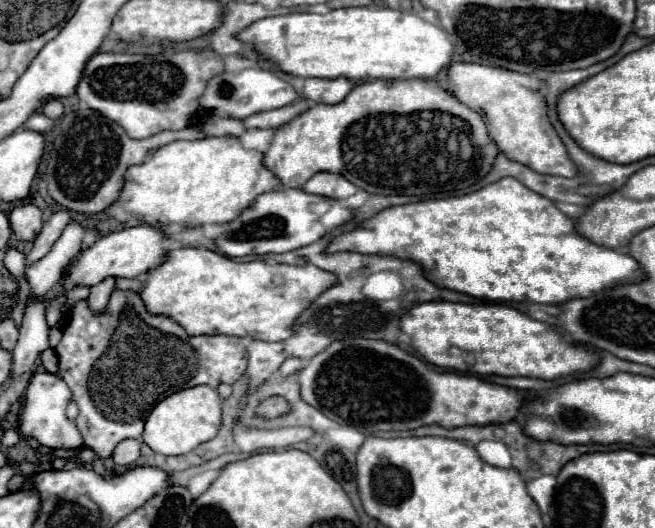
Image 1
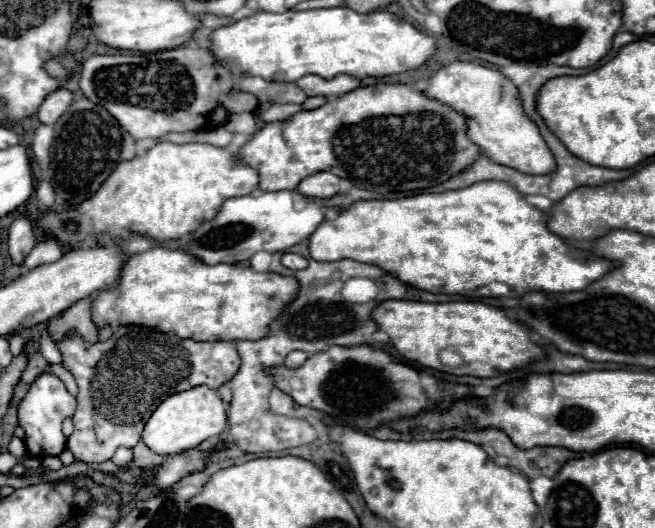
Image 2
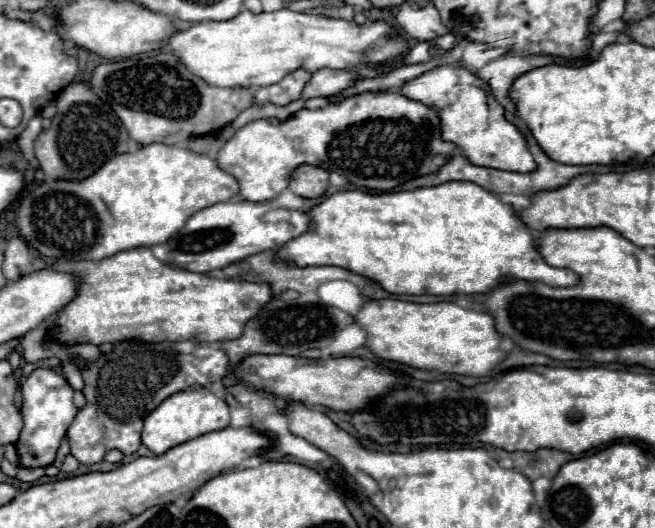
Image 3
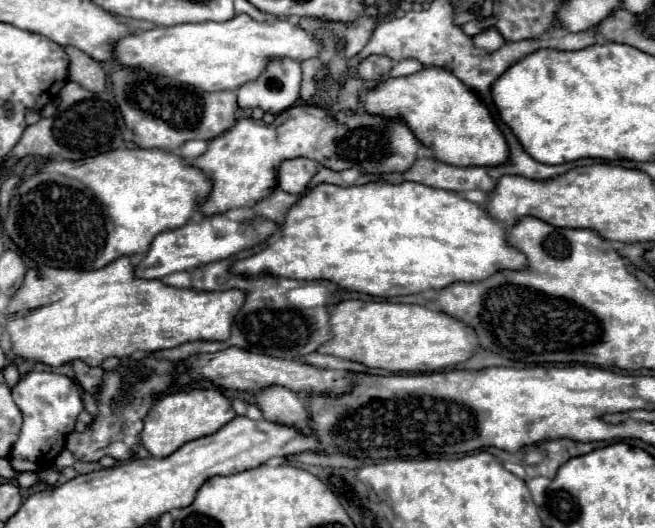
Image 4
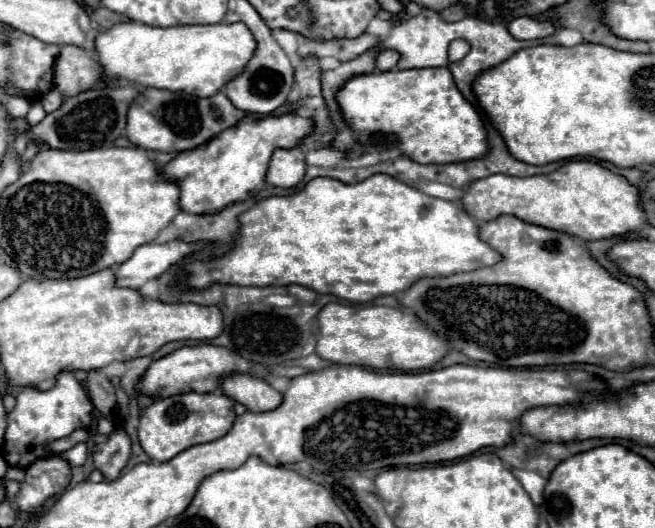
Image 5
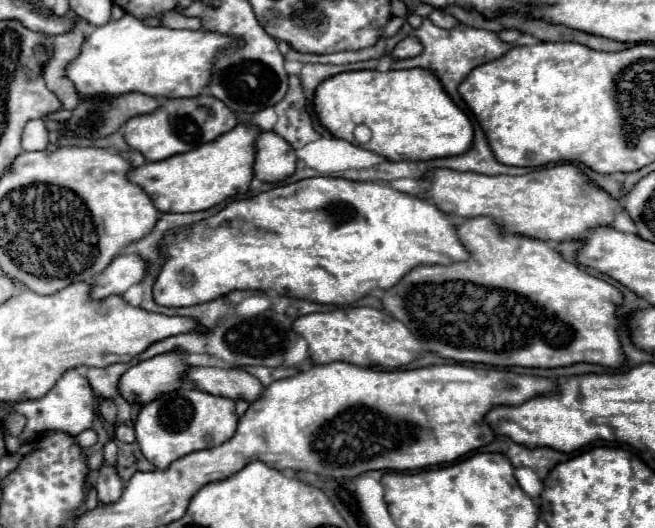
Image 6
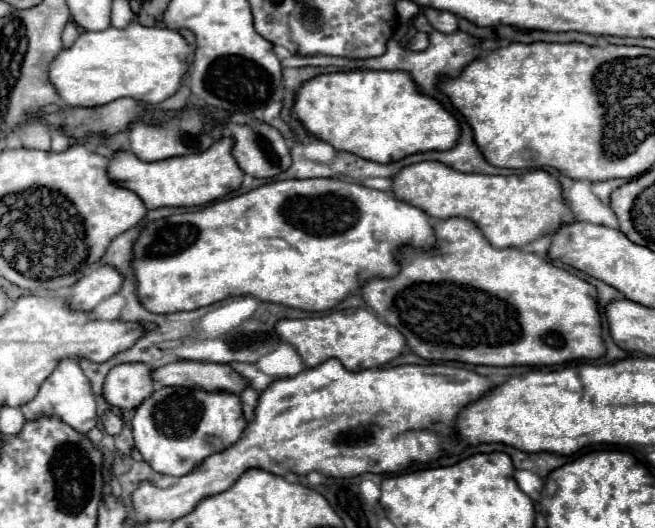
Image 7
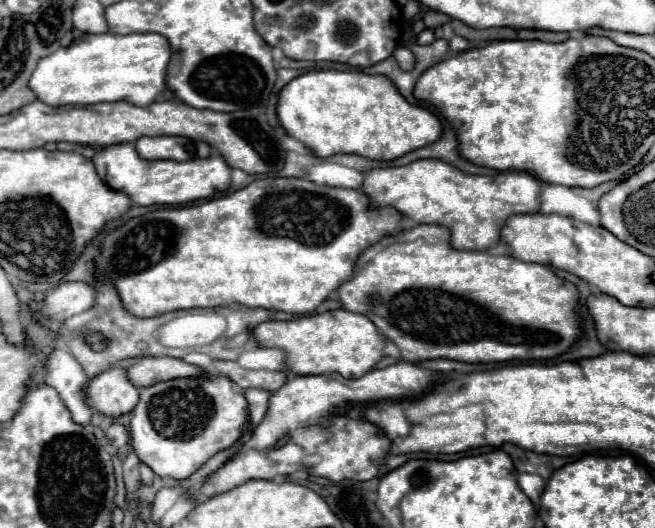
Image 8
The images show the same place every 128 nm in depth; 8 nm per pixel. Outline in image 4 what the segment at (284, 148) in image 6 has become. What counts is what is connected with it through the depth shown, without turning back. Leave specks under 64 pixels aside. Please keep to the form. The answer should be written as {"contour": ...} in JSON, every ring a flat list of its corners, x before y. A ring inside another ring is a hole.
{"contour":[[310,158,284,160,278,168,278,188,290,194,302,194,310,178,316,174,316,170,318,170,318,162]]}

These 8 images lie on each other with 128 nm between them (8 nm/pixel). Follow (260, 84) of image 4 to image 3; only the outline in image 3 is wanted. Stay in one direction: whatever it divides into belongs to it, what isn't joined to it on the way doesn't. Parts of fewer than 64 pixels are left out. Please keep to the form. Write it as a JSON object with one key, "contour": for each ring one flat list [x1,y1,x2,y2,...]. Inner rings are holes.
{"contour":[[298,68,290,74,286,74,280,82,266,86,266,88,258,88,254,92,254,104,256,106,264,106,264,104,274,104,274,106,286,106,294,100,300,98,304,84,310,80,310,74,304,68]]}

